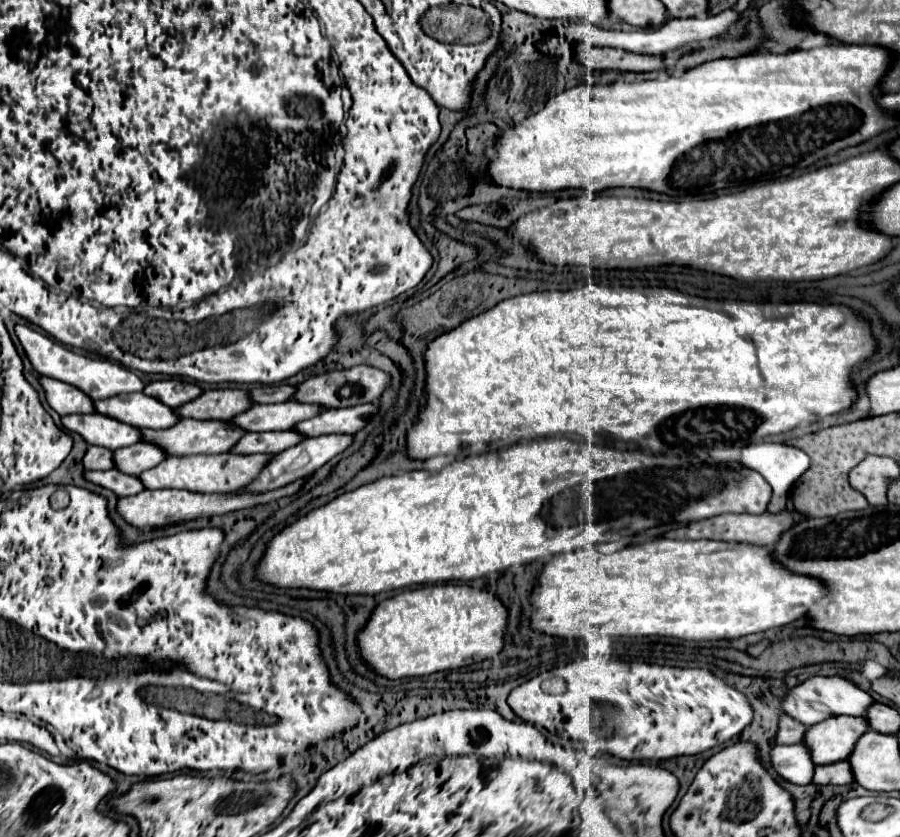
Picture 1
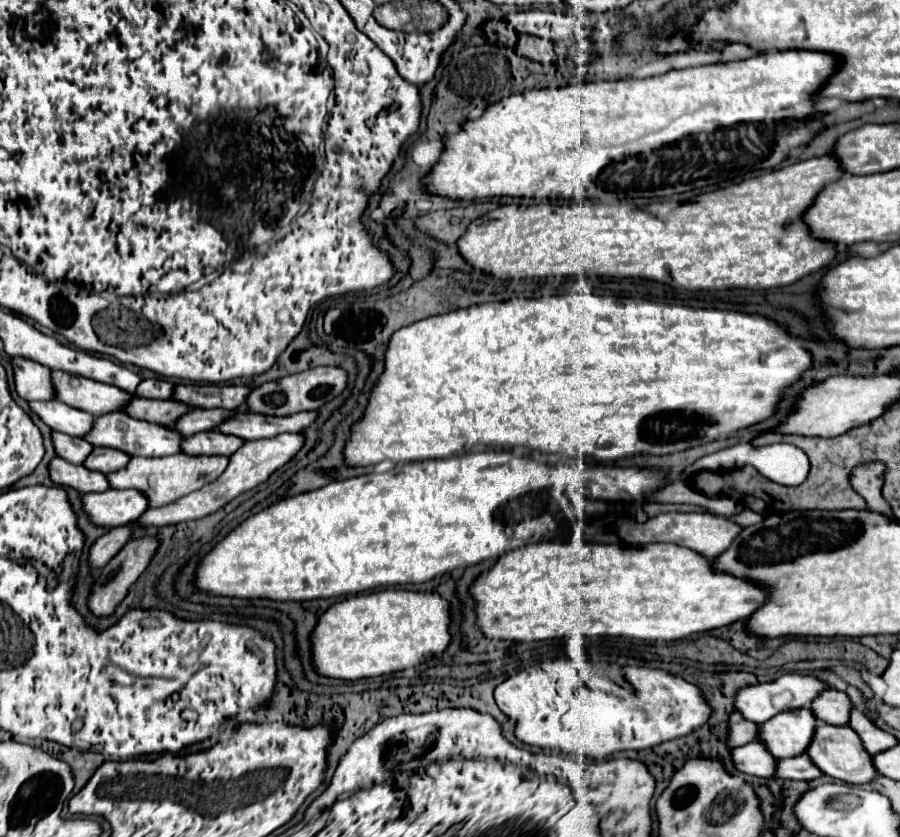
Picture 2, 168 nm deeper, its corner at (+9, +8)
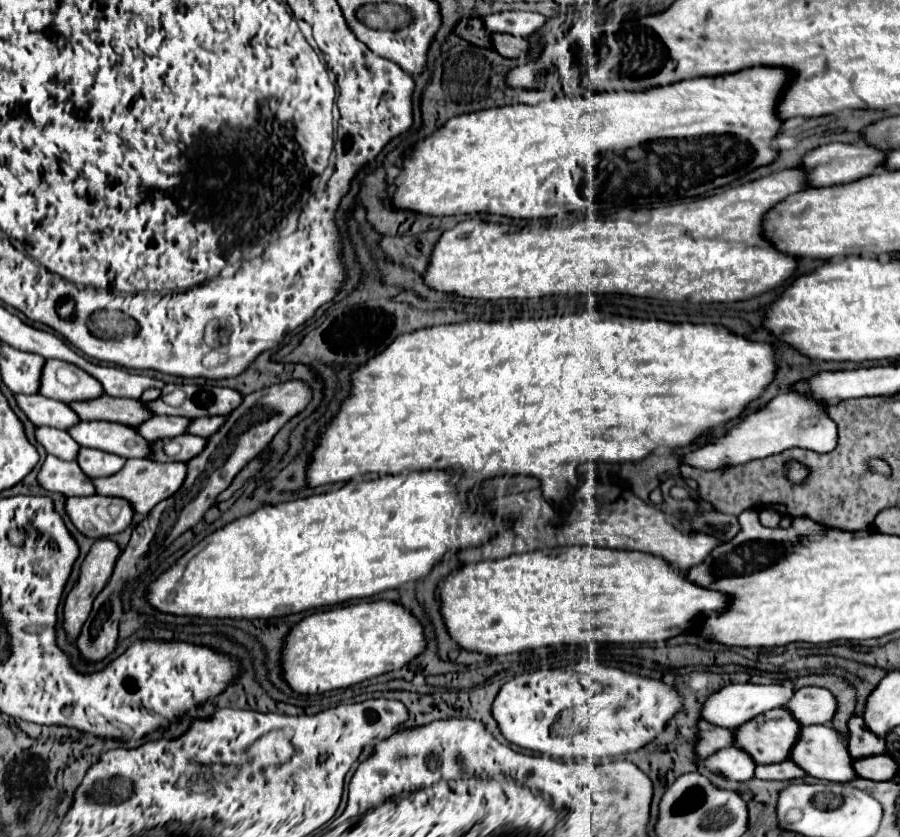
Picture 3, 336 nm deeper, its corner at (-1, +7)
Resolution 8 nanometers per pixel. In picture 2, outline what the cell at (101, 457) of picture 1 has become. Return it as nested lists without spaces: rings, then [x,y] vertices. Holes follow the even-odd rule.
[[[53,431],[53,443],[57,455],[75,465],[81,465],[83,459],[87,459],[87,455],[93,451],[93,445],[85,443],[83,437],[71,437],[57,431]]]

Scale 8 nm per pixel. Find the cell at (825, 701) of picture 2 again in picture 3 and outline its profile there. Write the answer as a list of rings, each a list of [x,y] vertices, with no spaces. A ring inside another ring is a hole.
[[[805,686],[793,692],[793,700],[789,700],[785,708],[789,708],[793,718],[803,726],[827,724],[835,714],[837,702],[829,690]]]

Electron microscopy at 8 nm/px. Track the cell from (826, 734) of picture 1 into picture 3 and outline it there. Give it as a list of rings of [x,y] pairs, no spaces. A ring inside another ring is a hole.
[[[773,708],[733,730],[735,744],[753,756],[755,764],[777,764],[789,758],[799,736],[799,722],[785,708]]]

